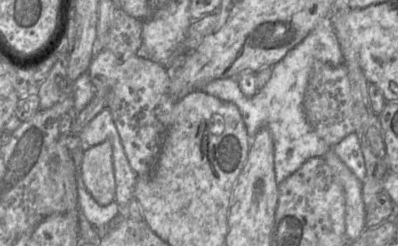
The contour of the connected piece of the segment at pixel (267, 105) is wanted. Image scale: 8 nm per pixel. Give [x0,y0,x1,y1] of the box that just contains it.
[202,17,344,183]

